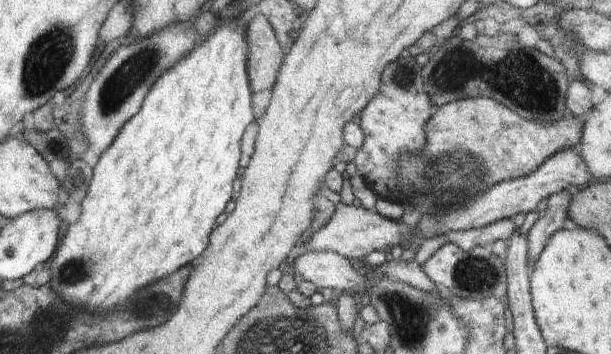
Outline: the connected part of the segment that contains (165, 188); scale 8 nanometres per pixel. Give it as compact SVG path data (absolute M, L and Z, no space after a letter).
M244 16L240 20L234 20L234 23L230 20L226 22L226 25L224 25L224 21L220 20L218 29L212 35L208 35L204 40L198 38L198 45L183 60L180 60L173 68L163 73L161 78L157 79L153 89L149 91L145 101L142 102L141 110L122 126L113 145L106 150L106 153L100 157L100 161L93 167L93 176L87 194L81 201L80 217L67 229L62 240L62 247L58 249L50 268L52 272L48 287L53 288L63 300L74 308L81 308L90 314L114 311L116 305L120 307L120 305L128 303L136 293L144 291L148 285L178 271L182 265L192 263L208 247L208 235L212 233L218 215L224 211L224 207L232 199L232 185L234 185L234 179L238 173L238 159L240 159L240 139L244 135L244 129L254 121L254 113L252 113L252 105L250 105L251 85L248 85L249 75L246 75L246 61L249 61L249 45L244 29L246 19L247 16Z

